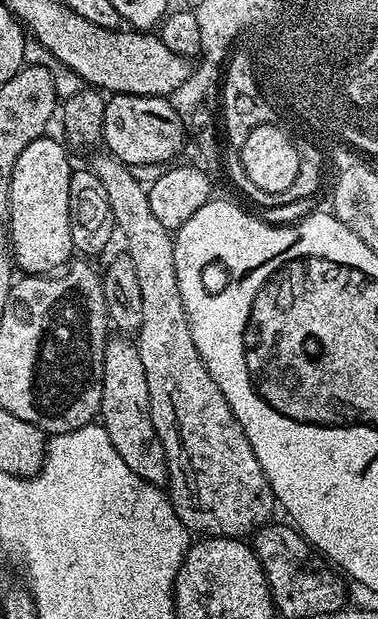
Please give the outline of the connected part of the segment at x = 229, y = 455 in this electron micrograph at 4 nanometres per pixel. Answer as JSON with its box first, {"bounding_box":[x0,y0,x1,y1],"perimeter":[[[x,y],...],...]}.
{"bounding_box":[90,153,277,537],"perimeter":[[[101,153],[90,163],[90,169],[102,181],[107,192],[107,200],[113,210],[115,230],[119,238],[124,238],[126,254],[134,261],[134,269],[138,273],[138,285],[142,288],[142,325],[134,342],[142,357],[142,369],[146,369],[146,381],[160,383],[166,377],[173,394],[171,395],[178,429],[180,430],[183,458],[190,472],[191,485],[194,488],[195,506],[184,507],[178,517],[182,525],[186,525],[189,533],[204,531],[208,537],[248,537],[256,528],[264,526],[273,518],[272,507],[277,506],[272,486],[258,465],[258,457],[254,457],[254,449],[250,449],[250,441],[242,429],[242,425],[234,417],[226,397],[222,397],[222,389],[214,385],[198,349],[194,345],[194,337],[190,333],[188,318],[182,305],[182,293],[178,293],[178,275],[174,273],[173,232],[167,231],[154,218],[148,200],[148,187],[136,180],[137,172],[122,163],[113,155]]]}

